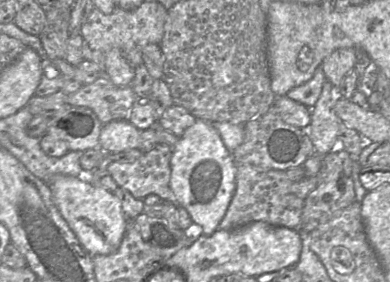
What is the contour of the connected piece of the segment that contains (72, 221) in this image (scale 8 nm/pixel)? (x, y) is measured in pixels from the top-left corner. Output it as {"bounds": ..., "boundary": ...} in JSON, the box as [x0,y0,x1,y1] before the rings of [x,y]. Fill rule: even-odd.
{"bounds":[45,175,129,255],"boundary":[[[55,175],[45,182],[51,189],[60,214],[90,255],[108,255],[119,248],[129,219],[114,193],[92,184],[85,178],[68,175]]]}

